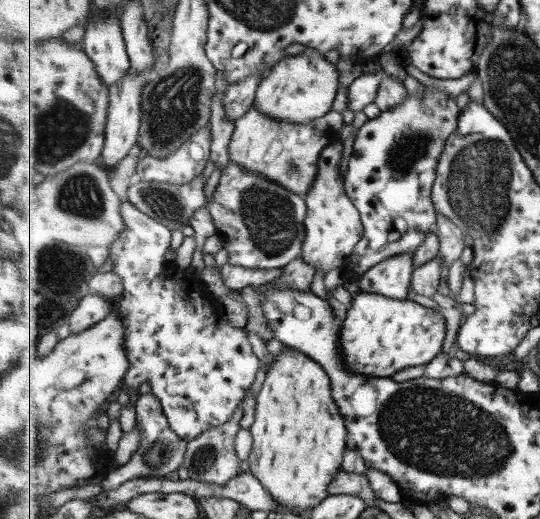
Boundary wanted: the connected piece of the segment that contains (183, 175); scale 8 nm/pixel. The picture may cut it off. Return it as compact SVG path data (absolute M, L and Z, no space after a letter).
M210 126L200 130L179 150L167 158L147 155L136 167L136 179L143 182L171 182L189 184L201 177L212 153Z

